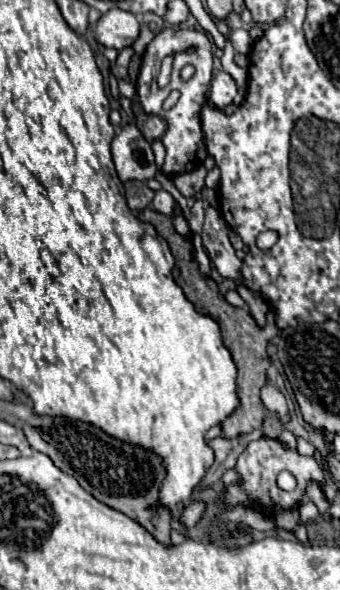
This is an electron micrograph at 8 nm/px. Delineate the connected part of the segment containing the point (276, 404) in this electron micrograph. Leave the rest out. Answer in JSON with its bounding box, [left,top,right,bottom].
[261,379,291,423]

